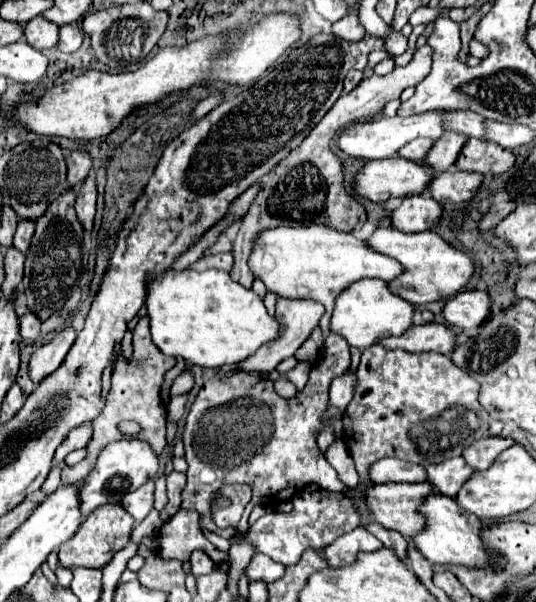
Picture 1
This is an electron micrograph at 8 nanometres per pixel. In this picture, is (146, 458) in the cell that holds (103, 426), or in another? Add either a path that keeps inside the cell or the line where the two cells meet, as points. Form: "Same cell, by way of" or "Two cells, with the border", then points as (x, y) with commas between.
Two cells, with the border (81, 483), (96, 467), (97, 459), (100, 457), (102, 450), (108, 444), (124, 438)

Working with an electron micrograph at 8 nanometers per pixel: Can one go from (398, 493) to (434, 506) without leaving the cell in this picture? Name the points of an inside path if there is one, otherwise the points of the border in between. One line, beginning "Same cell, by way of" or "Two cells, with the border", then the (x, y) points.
Two cells, with the border (413, 540), (420, 532), (424, 531), (427, 518), (420, 512), (420, 508), (430, 497), (430, 494), (434, 492)

